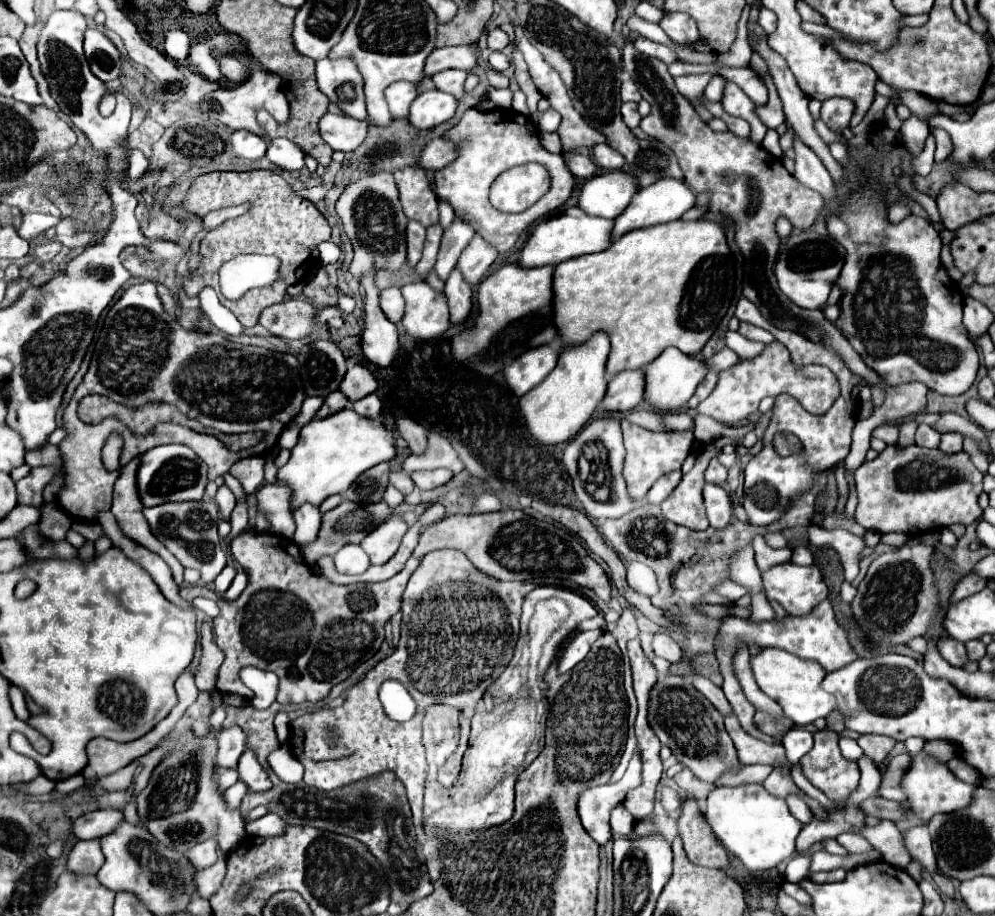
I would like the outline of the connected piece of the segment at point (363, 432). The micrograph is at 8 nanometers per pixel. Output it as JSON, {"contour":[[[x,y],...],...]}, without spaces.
{"contour":[[[346,406],[322,420],[314,418],[302,428],[298,444],[292,448],[290,460],[278,470],[278,480],[290,482],[292,510],[304,502],[320,506],[328,496],[350,488],[354,478],[358,478],[370,466],[388,462],[394,458],[394,454],[396,448],[392,436],[388,436],[388,428],[382,422],[360,416]]]}

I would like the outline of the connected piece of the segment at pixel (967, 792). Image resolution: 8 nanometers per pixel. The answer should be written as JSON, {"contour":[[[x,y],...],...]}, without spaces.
{"contour":[[[920,750],[918,754],[912,754],[912,762],[908,766],[908,770],[902,774],[902,790],[906,794],[906,802],[908,808],[922,818],[924,822],[928,822],[934,814],[944,814],[944,812],[954,812],[954,810],[962,810],[964,806],[970,804],[972,800],[972,792],[976,786],[962,782],[960,778],[956,778],[950,768],[944,762],[938,762],[936,758],[928,756],[924,750]]]}

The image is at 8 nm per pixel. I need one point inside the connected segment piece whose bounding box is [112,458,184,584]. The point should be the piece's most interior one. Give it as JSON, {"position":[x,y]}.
{"position":[127,508]}

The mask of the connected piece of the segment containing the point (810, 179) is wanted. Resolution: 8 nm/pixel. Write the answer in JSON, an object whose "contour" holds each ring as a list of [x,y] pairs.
{"contour":[[[794,134],[794,152],[796,152],[796,174],[798,182],[804,186],[818,190],[824,198],[834,196],[834,182],[822,164],[822,160]]]}

